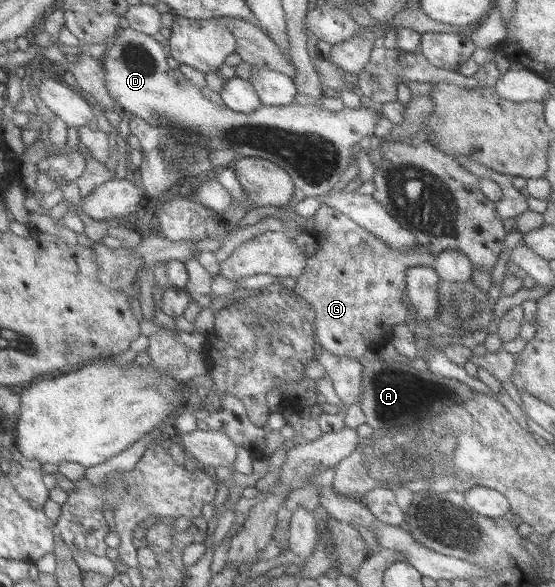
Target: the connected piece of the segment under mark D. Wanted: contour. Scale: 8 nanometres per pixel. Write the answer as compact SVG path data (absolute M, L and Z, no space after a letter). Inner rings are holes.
M132 28L119 29L109 41L107 50L101 57L104 68L106 89L113 97L120 112L131 112L135 118L144 120L151 126L172 126L196 130L204 139L207 148L231 149L240 156L268 159L288 172L295 183L292 201L296 204L306 197L316 197L332 190L348 168L351 148L363 137L372 135L377 119L382 112L378 106L374 109L362 106L359 109L344 107L340 112L332 113L322 107L291 104L288 106L262 106L254 112L240 114L229 108L217 105L205 98L201 88L187 80L180 70L172 69L166 63L166 53L160 42L152 36Z

